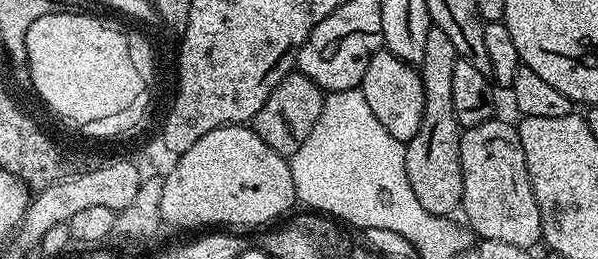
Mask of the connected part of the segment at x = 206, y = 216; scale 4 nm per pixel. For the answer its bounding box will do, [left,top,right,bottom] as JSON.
[161,125,297,229]

